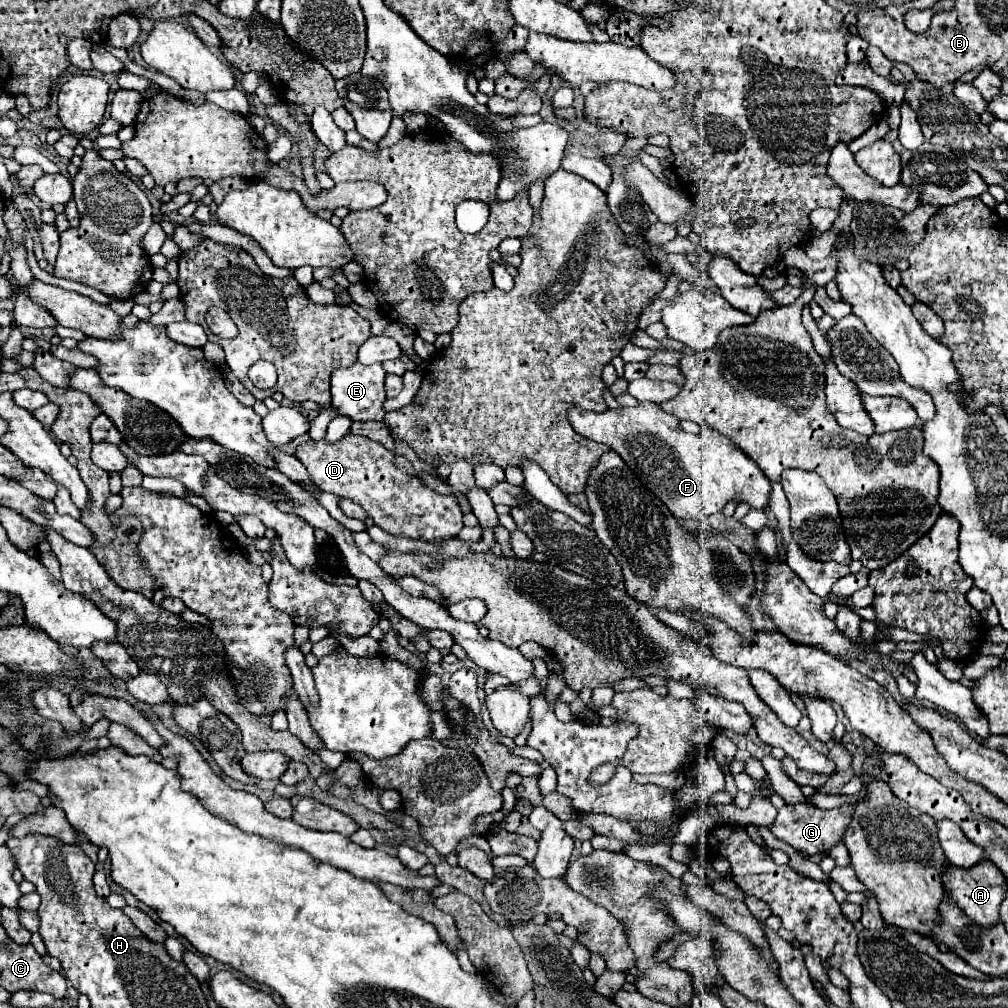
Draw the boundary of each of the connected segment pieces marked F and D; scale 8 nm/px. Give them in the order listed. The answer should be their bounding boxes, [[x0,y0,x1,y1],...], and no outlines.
[[569,403,771,521],[297,435,463,543]]

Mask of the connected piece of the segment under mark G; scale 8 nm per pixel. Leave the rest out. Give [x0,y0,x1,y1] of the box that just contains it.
[769,803,851,855]

